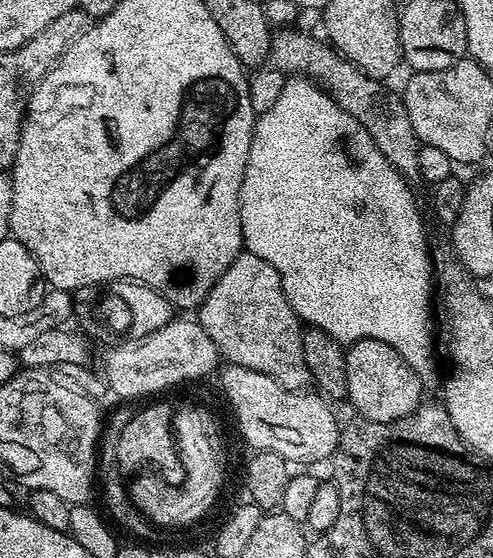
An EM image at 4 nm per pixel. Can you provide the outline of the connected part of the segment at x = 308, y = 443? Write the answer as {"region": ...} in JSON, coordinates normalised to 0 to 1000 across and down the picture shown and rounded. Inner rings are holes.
{"region":[[[477,654],[456,656],[456,665],[444,667],[446,672],[446,694],[454,699],[454,708],[462,713],[462,722],[471,728],[471,737],[479,742],[479,758],[487,763],[487,772],[495,778],[495,787],[499,792],[511,799],[511,805],[519,808],[554,808],[556,812],[564,812],[572,821],[598,826],[602,823],[604,828],[617,830],[623,823],[657,823],[663,824],[667,819],[682,814],[682,799],[686,797],[686,790],[690,789],[690,767],[692,760],[688,756],[682,758],[682,744],[671,737],[669,731],[663,729],[661,724],[655,722],[659,717],[651,713],[647,706],[631,704],[633,708],[625,708],[627,703],[623,699],[615,701],[590,701],[588,697],[580,697],[572,690],[564,690],[564,683],[556,683],[556,676],[540,676],[540,668],[523,668],[515,661],[499,661],[497,658],[481,658]]]}

